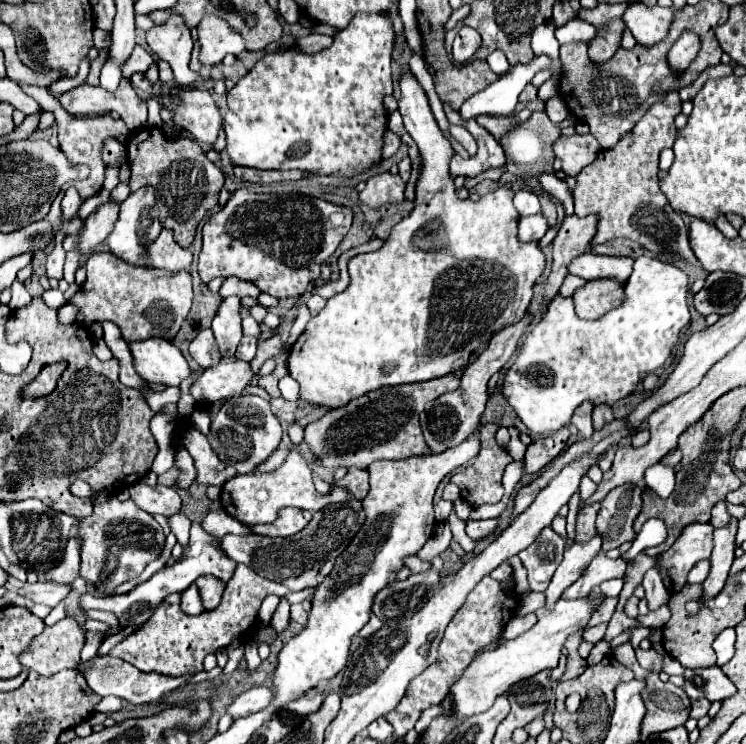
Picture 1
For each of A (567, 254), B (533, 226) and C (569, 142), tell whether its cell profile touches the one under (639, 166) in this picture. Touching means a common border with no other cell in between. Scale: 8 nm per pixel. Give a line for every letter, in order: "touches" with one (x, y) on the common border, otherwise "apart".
A: touches (596, 222)
B: apart
C: touches (589, 164)

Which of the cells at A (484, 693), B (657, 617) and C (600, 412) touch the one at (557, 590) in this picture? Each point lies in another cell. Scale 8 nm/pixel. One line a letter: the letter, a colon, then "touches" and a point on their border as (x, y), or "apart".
A: touches (553, 606)
B: apart
C: apart

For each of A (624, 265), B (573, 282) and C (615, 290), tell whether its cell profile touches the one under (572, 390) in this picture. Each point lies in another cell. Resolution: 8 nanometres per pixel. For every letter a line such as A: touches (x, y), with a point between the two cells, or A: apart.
A: touches (632, 270)
B: touches (564, 295)
C: touches (603, 314)

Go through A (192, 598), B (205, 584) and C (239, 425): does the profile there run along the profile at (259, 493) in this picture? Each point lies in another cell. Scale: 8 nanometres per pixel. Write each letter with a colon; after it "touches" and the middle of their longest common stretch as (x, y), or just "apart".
A: apart
B: apart
C: touches (245, 473)

